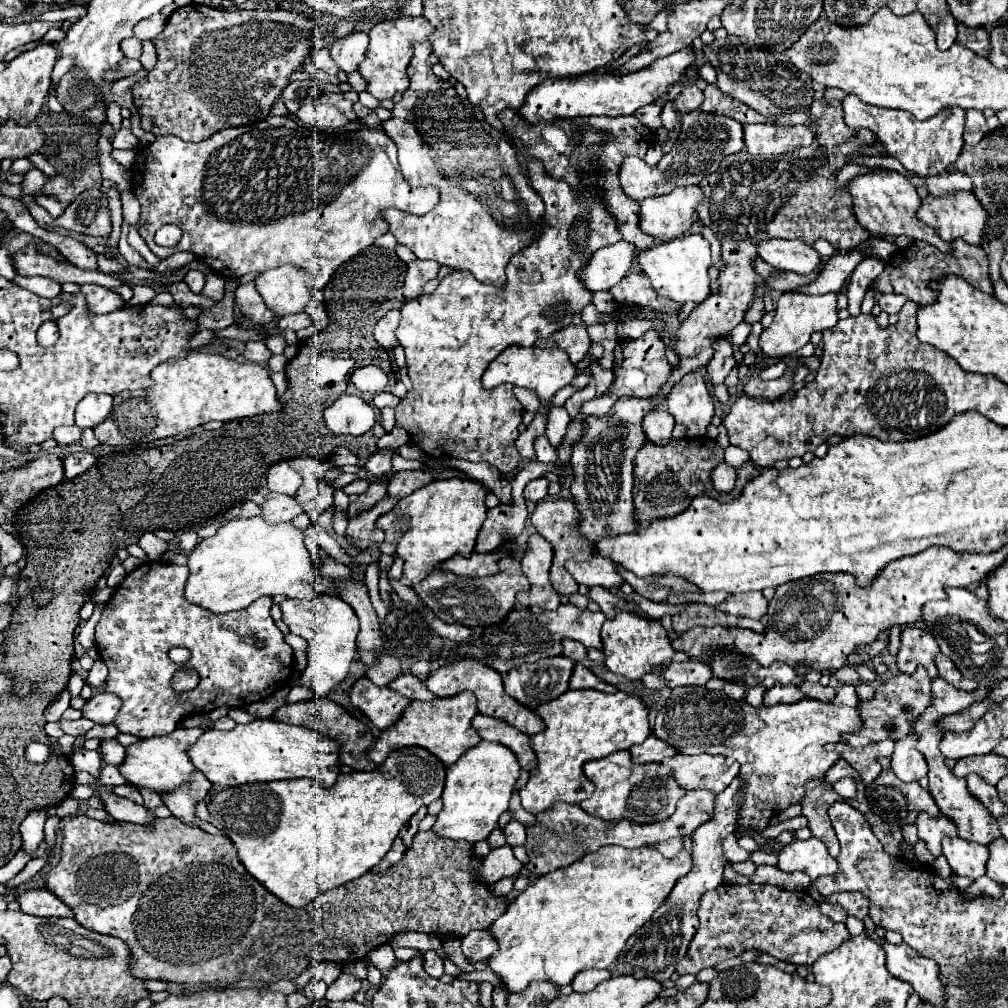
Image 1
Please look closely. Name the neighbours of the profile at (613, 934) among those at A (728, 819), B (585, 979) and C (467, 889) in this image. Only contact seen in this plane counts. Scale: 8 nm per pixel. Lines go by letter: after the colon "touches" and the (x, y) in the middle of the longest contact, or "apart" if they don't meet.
A: touches (654, 912)
B: touches (590, 968)
C: touches (498, 916)

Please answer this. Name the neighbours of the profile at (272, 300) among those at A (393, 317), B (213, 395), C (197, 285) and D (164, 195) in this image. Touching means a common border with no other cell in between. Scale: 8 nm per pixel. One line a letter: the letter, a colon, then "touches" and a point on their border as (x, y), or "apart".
A: apart
B: apart
C: apart
D: touches (298, 267)

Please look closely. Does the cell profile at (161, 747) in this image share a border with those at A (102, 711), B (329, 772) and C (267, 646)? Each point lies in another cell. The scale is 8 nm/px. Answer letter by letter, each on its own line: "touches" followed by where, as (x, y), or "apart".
A: apart
B: touches (192, 744)
C: touches (160, 735)

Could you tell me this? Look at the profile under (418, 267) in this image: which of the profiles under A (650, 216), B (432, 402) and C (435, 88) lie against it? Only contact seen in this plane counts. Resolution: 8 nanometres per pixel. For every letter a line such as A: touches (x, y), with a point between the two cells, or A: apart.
A: apart
B: touches (414, 299)
C: touches (429, 259)

